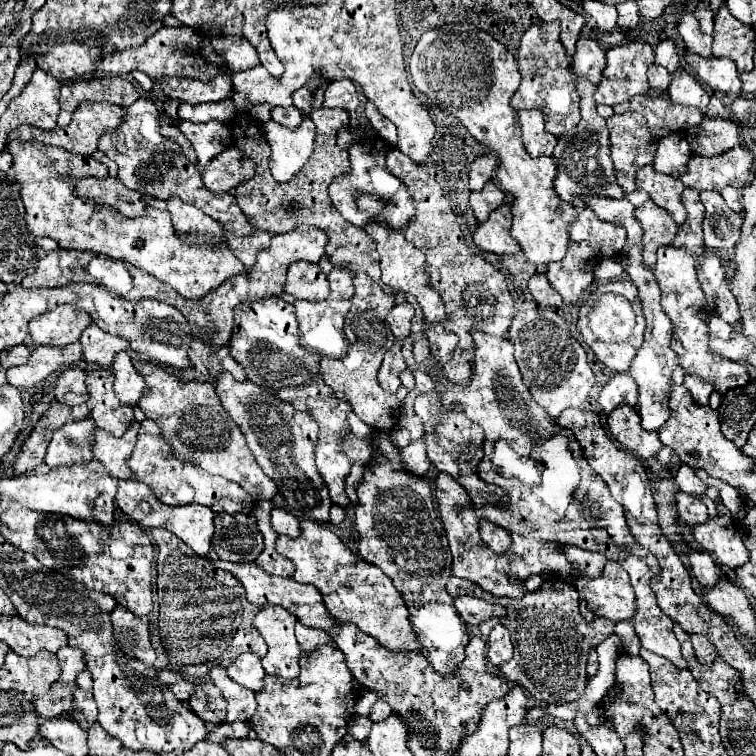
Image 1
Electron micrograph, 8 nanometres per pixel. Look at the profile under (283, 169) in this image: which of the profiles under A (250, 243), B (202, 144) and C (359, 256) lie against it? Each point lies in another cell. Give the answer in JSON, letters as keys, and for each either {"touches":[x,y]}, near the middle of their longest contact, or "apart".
{"A":"apart","B":"apart","C":{"touches":[270,152]}}

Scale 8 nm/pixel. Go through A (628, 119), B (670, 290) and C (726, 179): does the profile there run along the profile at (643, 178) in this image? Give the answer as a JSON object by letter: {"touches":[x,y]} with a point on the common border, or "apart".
{"A":{"touches":[638,170]},"B":{"touches":[683,206]},"C":{"touches":[681,181]}}

